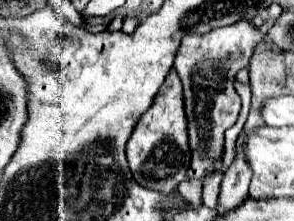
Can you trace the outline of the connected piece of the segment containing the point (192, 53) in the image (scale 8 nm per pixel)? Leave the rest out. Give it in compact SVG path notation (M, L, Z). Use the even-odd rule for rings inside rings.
M241 19L239 23L219 27L205 35L187 35L175 57L175 69L183 81L185 91L185 111L189 121L189 145L191 145L191 167L187 177L203 179L213 171L213 161L223 151L223 133L229 129L241 111L241 99L235 91L233 77L237 71L245 69L257 49L265 39L265 33L251 21Z

